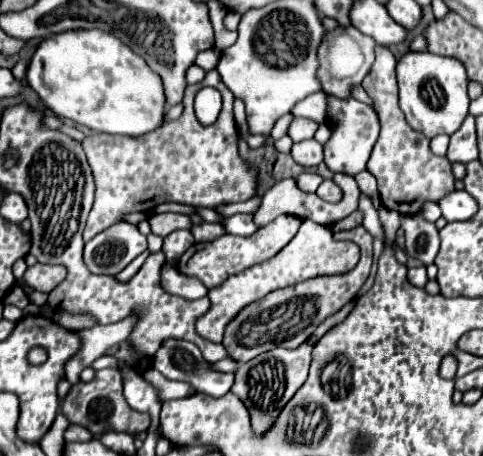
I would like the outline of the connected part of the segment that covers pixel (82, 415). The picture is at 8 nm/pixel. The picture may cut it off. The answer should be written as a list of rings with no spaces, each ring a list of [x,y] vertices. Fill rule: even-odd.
[[[118,368],[98,370],[94,374],[94,380],[88,384],[76,382],[76,386],[72,386],[66,398],[62,400],[62,414],[68,418],[70,424],[84,426],[94,436],[106,434],[110,430],[126,432],[126,434],[140,434],[140,432],[146,432],[150,426],[148,414],[140,414],[126,404],[122,396],[122,374]]]

